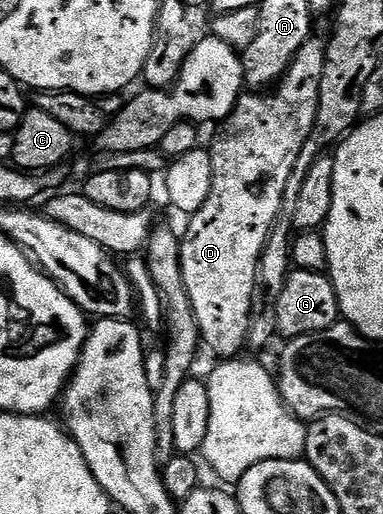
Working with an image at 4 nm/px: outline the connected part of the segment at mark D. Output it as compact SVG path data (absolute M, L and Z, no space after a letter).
M317 39L303 42L285 76L277 81L272 90L264 94L242 94L231 115L218 127L221 129L213 145L207 148L213 167L211 194L201 209L188 217L189 229L181 240L181 273L189 301L195 310L195 318L199 322L204 347L210 348L217 358L240 357L249 342L253 295L257 290L257 268L261 265L261 255L273 231L273 223L277 221L283 194L287 190L287 178L291 178L295 162L299 162L303 142L307 142L315 126L327 47L324 39Z

